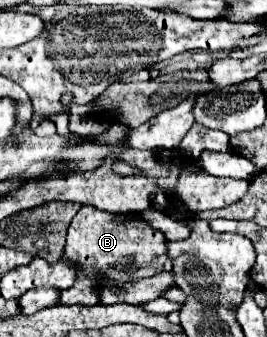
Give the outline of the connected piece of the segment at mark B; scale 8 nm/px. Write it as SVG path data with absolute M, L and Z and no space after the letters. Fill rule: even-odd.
M82 206L72 218L62 258L76 264L80 270L76 284L66 290L66 304L84 306L94 306L98 302L96 286L100 276L126 284L154 276L162 270L172 270L172 260L168 260L168 240L164 232L154 230L140 214L110 214L92 206Z

